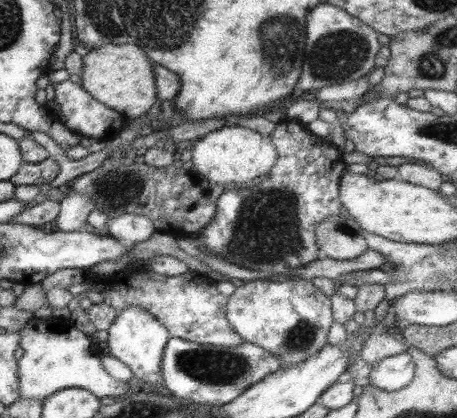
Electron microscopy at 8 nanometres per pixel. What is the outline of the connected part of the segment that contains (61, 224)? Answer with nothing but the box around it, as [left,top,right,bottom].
[51,191,94,233]

